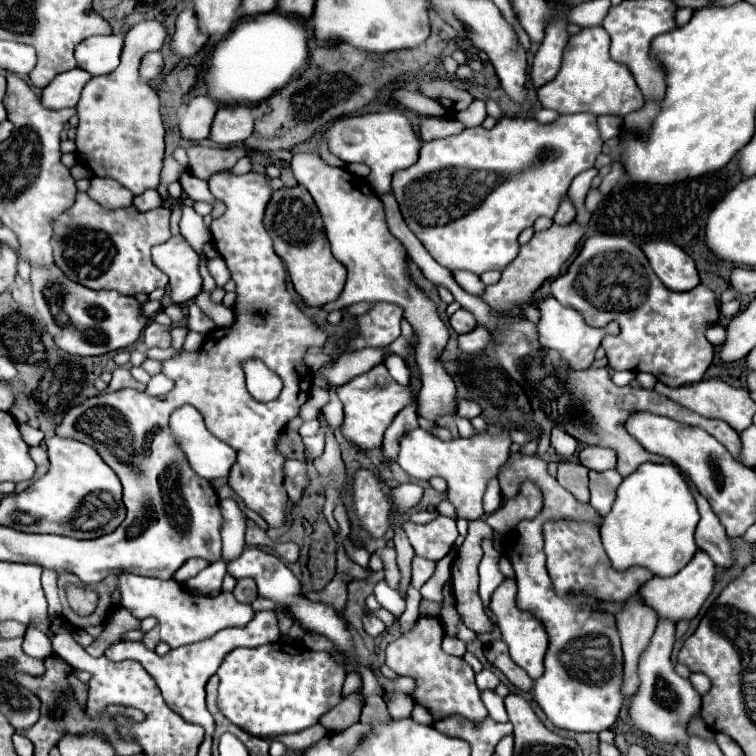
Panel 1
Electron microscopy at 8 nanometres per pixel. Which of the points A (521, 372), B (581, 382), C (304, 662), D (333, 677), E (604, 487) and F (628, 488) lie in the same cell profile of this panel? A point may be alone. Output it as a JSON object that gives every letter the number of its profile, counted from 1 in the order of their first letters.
{"A":1,"B":1,"C":2,"D":2,"E":3,"F":4}

